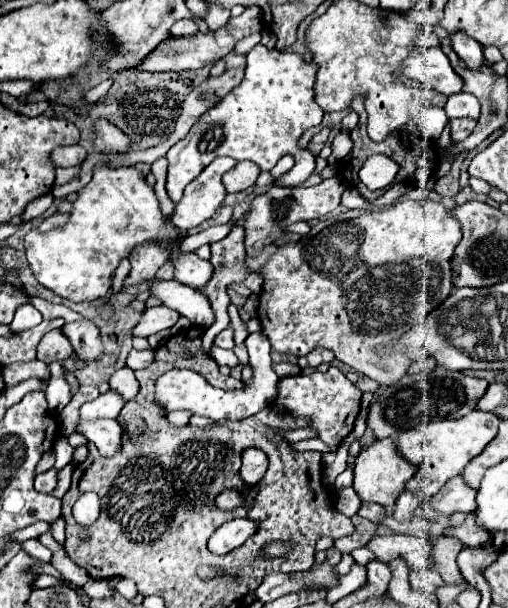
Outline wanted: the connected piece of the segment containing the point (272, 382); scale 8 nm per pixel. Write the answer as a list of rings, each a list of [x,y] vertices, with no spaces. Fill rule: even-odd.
[[[262,333],[248,335],[244,344],[250,356],[249,364],[252,366],[253,376],[252,379],[244,381],[242,389],[234,389],[234,391],[216,389],[202,375],[198,375],[190,369],[170,369],[156,383],[158,403],[166,409],[166,413],[178,411],[178,409],[188,409],[194,415],[198,413],[198,415],[210,417],[214,421],[222,421],[222,419],[242,421],[242,419],[248,419],[248,417],[256,415],[258,411],[262,411],[268,403],[272,403],[272,397],[276,397],[276,385],[280,381],[276,377],[276,373],[272,371],[271,344]]]

